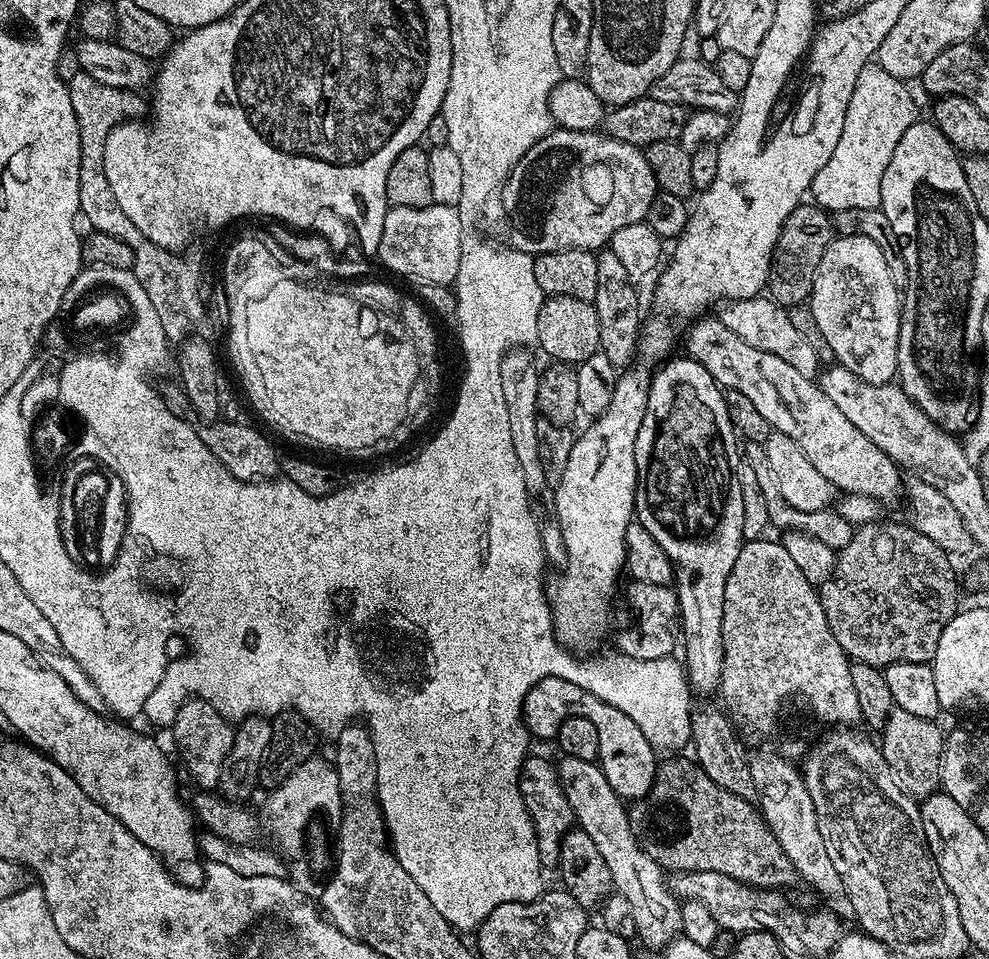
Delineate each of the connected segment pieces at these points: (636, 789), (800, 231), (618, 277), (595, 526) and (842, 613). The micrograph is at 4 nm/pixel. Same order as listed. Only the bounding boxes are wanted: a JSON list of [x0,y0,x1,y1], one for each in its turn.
[[524,676,658,802],[767,202,833,310],[594,250,642,370],[547,362,653,650],[819,523,960,670]]

